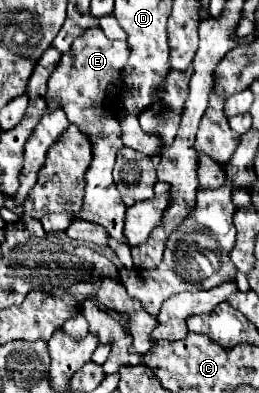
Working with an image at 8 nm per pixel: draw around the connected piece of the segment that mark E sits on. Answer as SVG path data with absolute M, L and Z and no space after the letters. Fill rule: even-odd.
M91 28L75 38L71 50L61 56L57 68L49 76L47 90L47 108L63 108L67 120L75 124L83 134L91 140L93 160L89 170L85 172L85 200L79 212L81 220L95 222L105 226L107 234L119 242L125 242L123 236L123 220L127 206L123 204L119 190L113 182L111 170L115 164L115 154L123 146L121 144L121 128L117 118L113 116L113 92L119 80L119 72L129 58L129 48L125 42L109 40L101 28Z

